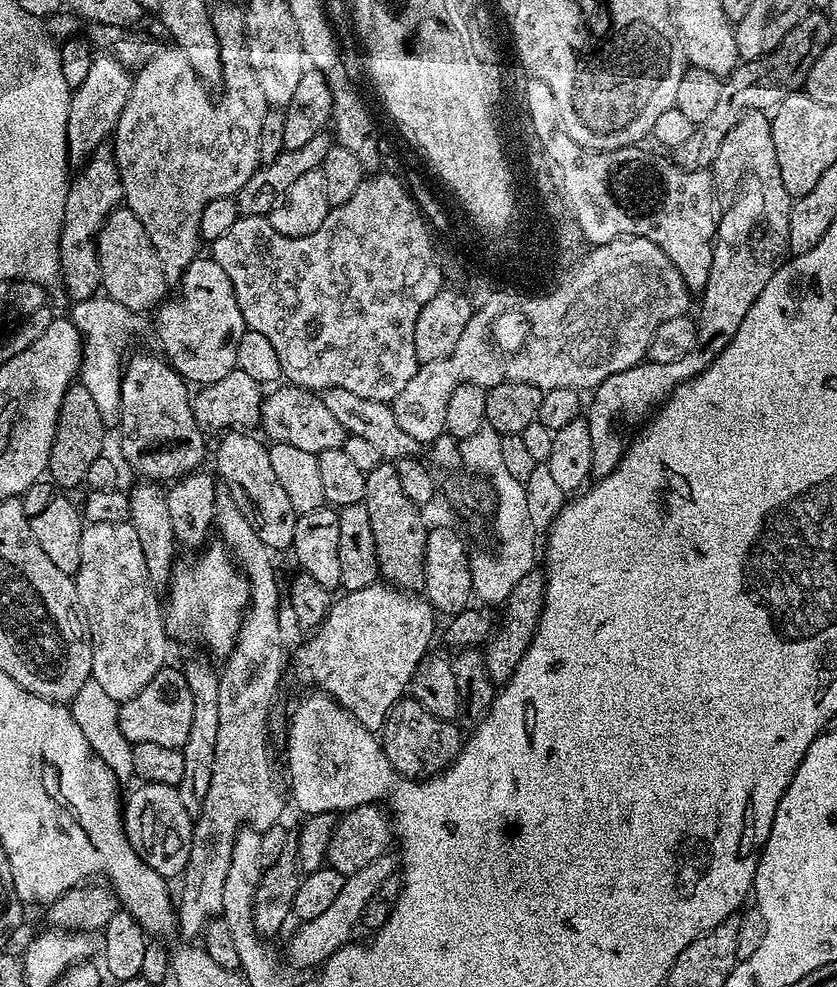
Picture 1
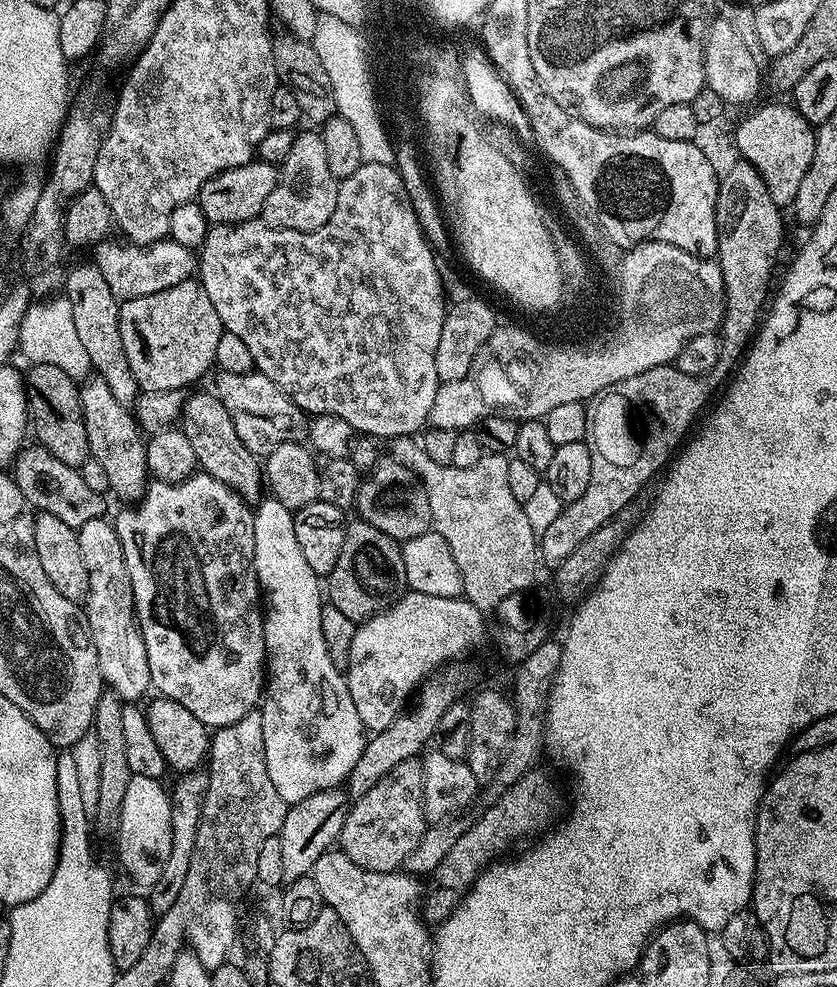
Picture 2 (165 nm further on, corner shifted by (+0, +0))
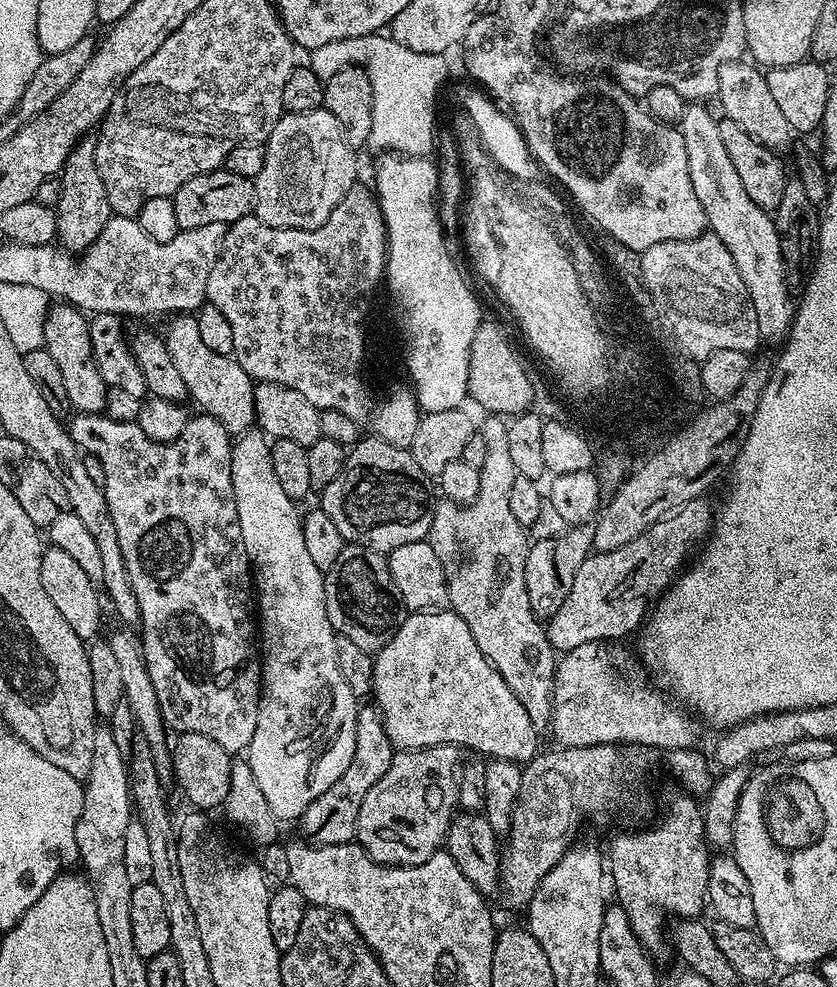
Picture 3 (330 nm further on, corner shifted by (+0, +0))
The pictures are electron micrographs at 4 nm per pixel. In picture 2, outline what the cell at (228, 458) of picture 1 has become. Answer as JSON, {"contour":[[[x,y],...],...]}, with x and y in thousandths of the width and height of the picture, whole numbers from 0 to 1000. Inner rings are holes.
{"contour":[[[252,396],[229,397],[220,409],[217,436],[222,444],[227,444],[234,469],[243,477],[260,484],[260,488],[270,488],[270,492],[283,498],[296,512],[305,513],[311,510],[318,494],[312,463],[301,459],[294,448],[284,444],[284,436],[280,436],[280,428],[275,428],[275,418],[259,401]]]}

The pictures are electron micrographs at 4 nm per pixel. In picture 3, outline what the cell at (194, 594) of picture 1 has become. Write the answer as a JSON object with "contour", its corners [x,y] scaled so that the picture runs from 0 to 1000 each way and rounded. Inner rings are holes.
{"contour":[[[98,417],[87,420],[86,427],[80,427],[79,433],[81,442],[96,453],[97,459],[105,459],[117,464],[117,468],[122,468],[123,479],[125,480],[125,490],[123,492],[124,504],[129,510],[131,517],[131,525],[136,529],[137,540],[141,543],[141,552],[146,557],[146,565],[149,567],[151,582],[154,583],[155,594],[159,596],[160,602],[164,604],[165,618],[167,619],[167,628],[165,631],[165,644],[170,649],[170,658],[173,675],[177,677],[179,689],[184,693],[185,702],[189,705],[189,711],[192,713],[192,723],[200,737],[207,743],[231,742],[232,744],[246,744],[246,748],[256,748],[256,752],[260,752],[260,756],[265,756],[275,764],[287,764],[295,759],[297,752],[303,748],[303,736],[308,736],[308,714],[311,713],[311,699],[313,696],[313,669],[308,664],[308,632],[303,627],[303,584],[299,579],[299,568],[292,550],[289,549],[289,533],[284,529],[284,513],[280,509],[280,488],[277,487],[277,452],[278,443],[265,432],[265,428],[260,428],[256,421],[247,419],[234,419],[226,425],[223,432],[217,436],[217,440],[213,440],[213,444],[208,444],[208,448],[198,448],[190,450],[179,444],[174,444],[174,440],[170,440],[167,431],[155,427],[136,427],[125,419],[111,419],[108,417]]]}

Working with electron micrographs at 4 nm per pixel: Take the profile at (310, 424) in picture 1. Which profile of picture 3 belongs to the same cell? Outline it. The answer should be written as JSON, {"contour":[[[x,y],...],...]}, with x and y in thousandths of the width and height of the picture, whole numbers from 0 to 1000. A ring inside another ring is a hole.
{"contour":[[[210,318],[202,324],[205,325],[201,328],[201,336],[195,337],[196,350],[201,352],[201,358],[213,375],[213,379],[217,379],[217,387],[222,387],[222,395],[228,408],[234,408],[239,412],[235,414],[243,415],[247,420],[256,421],[260,428],[265,428],[265,432],[274,440],[290,440],[297,437],[307,429],[301,382],[294,379],[294,375],[289,375],[289,371],[276,360],[266,361],[256,358],[241,347],[239,338],[237,338],[237,326],[233,319]]]}

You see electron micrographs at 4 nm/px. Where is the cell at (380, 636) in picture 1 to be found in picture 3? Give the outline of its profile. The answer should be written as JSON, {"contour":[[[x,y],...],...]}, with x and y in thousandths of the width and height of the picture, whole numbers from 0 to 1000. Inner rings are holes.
{"contour":[[[517,618],[515,620],[492,620],[491,622],[484,623],[476,634],[476,638],[471,642],[471,646],[466,646],[466,650],[461,650],[461,655],[456,655],[456,659],[448,662],[444,670],[443,708],[447,710],[449,720],[453,721],[454,726],[459,729],[459,739],[466,748],[470,759],[497,759],[521,757],[524,754],[540,754],[554,760],[557,760],[557,758],[565,758],[565,760],[569,761],[565,763],[572,764],[578,768],[609,770],[612,773],[622,776],[630,774],[632,770],[642,766],[643,757],[640,757],[640,747],[643,747],[643,741],[638,733],[634,732],[627,716],[624,715],[624,711],[614,705],[614,701],[609,699],[609,695],[601,689],[600,683],[582,669],[579,663],[576,663],[576,659],[573,659],[570,651],[566,650],[566,644],[562,640],[560,634],[558,634],[557,630],[542,619]]]}

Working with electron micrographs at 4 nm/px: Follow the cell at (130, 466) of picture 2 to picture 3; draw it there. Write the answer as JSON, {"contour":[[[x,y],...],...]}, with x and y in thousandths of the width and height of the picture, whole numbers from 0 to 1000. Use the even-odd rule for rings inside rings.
{"contour":[[[67,306],[57,313],[57,324],[53,327],[53,353],[65,363],[70,378],[74,379],[74,391],[79,391],[79,403],[85,412],[91,412],[92,418],[124,417],[124,408],[129,390],[115,374],[108,351],[106,321],[96,313],[86,311],[80,306]]]}

